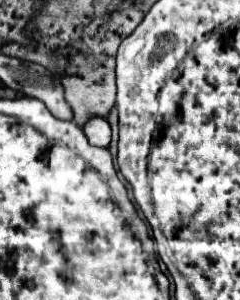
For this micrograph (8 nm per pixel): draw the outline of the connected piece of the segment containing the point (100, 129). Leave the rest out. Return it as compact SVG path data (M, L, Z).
M89 117L85 127L83 127L87 139L91 145L97 145L97 147L109 147L109 141L111 141L111 127L107 123L107 119L103 117Z

